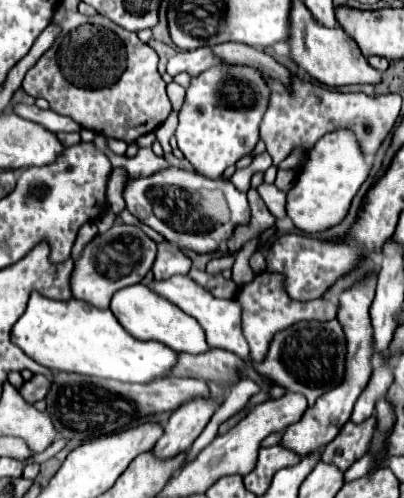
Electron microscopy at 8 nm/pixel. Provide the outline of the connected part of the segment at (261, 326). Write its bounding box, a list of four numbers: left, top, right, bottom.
[236,272,336,360]

